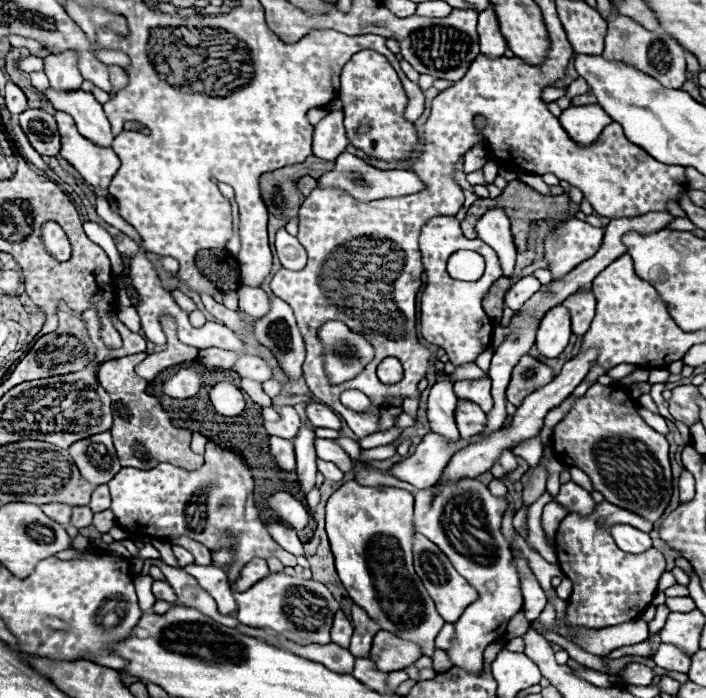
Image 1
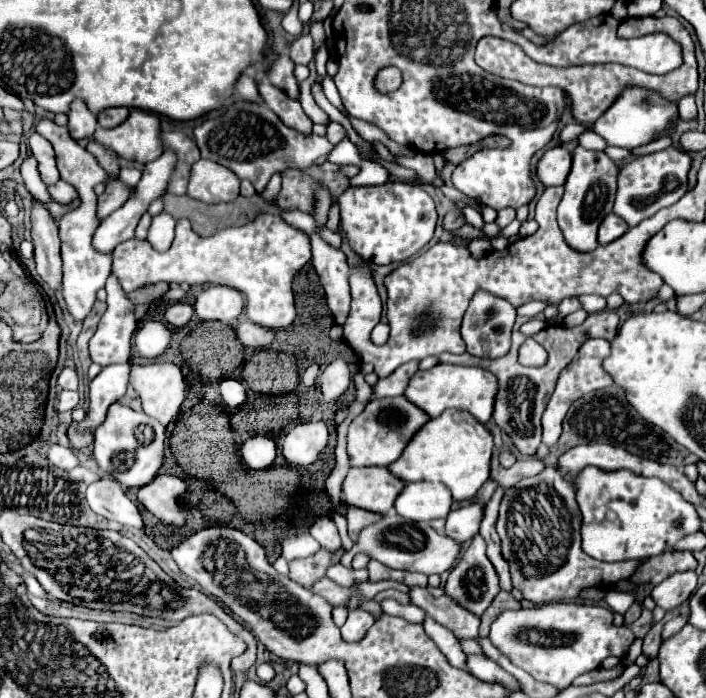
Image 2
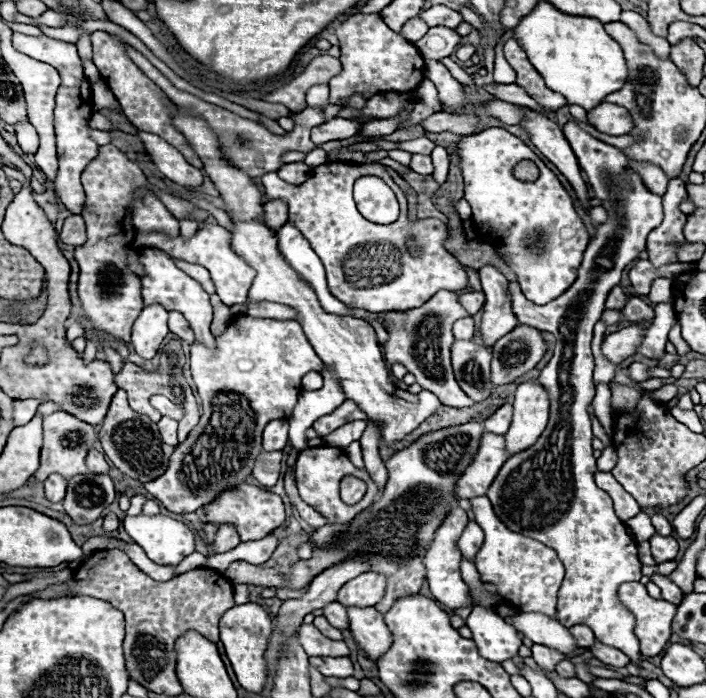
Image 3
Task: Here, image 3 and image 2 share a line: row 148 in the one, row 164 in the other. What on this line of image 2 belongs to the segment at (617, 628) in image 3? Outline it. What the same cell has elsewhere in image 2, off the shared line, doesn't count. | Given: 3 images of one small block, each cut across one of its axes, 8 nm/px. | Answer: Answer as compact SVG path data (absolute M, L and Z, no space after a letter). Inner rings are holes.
M582 146L574 148L574 162L570 176L564 184L566 192L558 206L558 226L566 238L566 242L580 252L592 252L598 246L596 232L600 222L612 212L614 196L616 196L616 182L618 182L620 166L608 158L604 152L592 152Z

